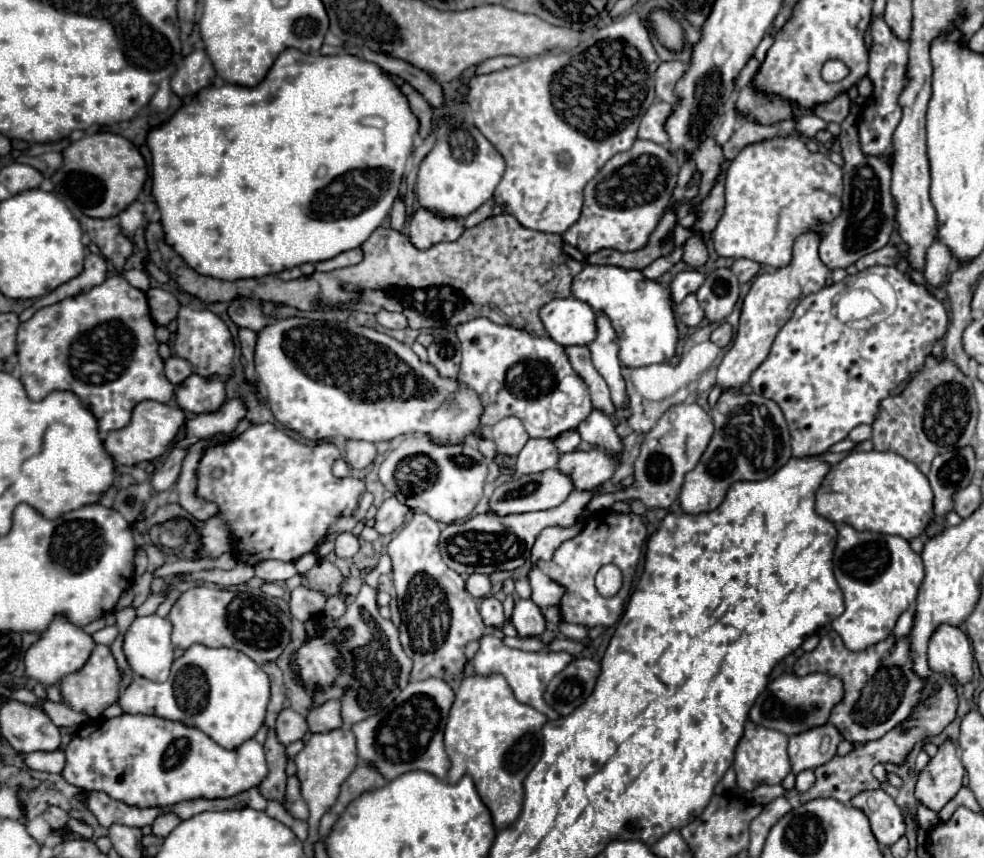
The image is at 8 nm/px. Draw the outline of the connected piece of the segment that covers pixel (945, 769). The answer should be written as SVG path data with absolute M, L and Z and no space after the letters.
M946 739L938 747L938 753L918 773L916 799L934 811L940 811L962 787L962 779L964 767L958 757L958 747L952 739Z

